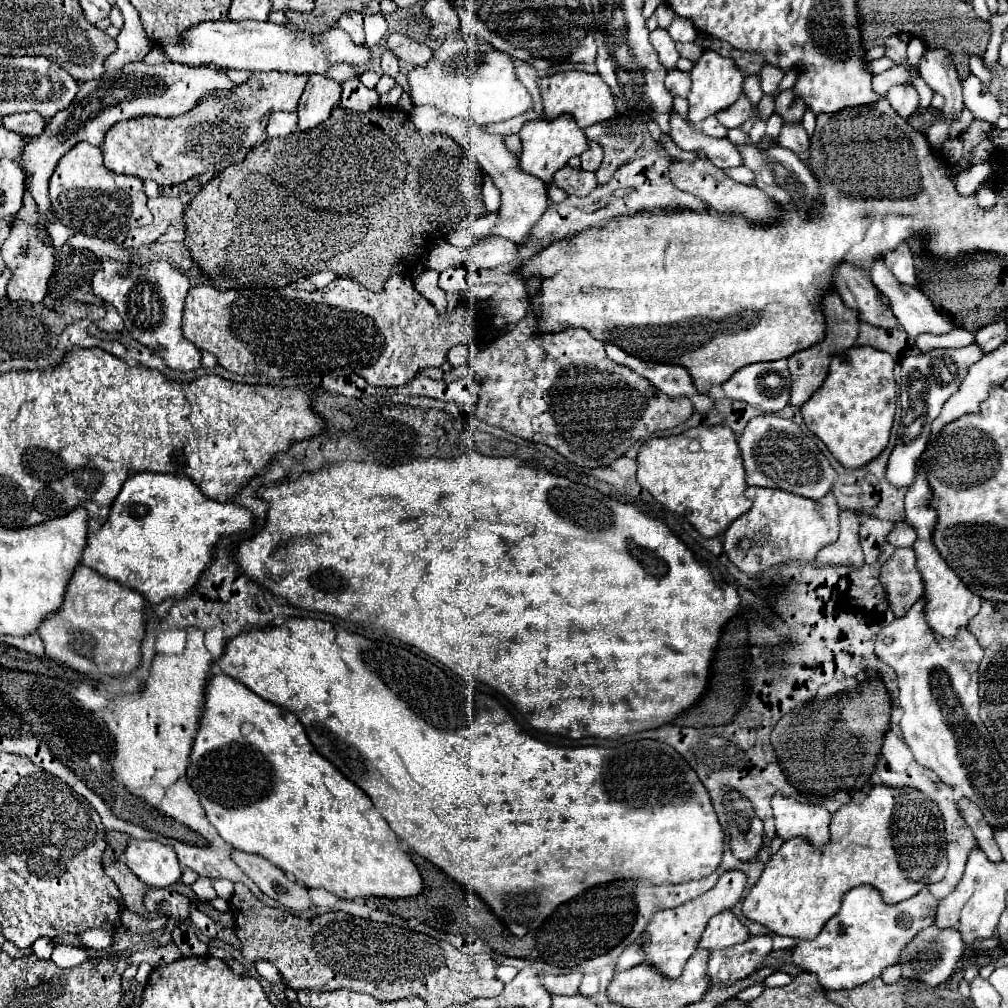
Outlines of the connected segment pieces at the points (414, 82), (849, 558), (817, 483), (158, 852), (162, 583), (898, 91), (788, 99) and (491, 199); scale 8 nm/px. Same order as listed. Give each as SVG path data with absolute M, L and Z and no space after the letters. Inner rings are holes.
M448 37L448 39L444 39L444 43L442 43L440 47L434 49L432 59L430 59L424 67L414 67L414 69L408 71L410 97L412 97L412 103L414 103L414 105L432 105L432 107L436 107L440 113L450 115L450 117L460 117L460 119L464 119L464 109L474 109L474 119L468 119L468 121L474 121L474 123L478 123L480 127L486 127L486 125L490 125L490 123L498 123L498 121L506 121L506 119L512 119L512 117L516 117L516 115L522 115L522 113L526 113L526 111L532 107L532 97L530 97L530 93L528 93L526 87L516 79L516 75L512 73L512 69L514 69L512 59L510 59L508 55L496 51L496 49L494 49L492 45L488 45L486 41L474 41L474 39L464 39L464 37Z
M842 511L840 513L840 535L832 545L826 545L818 555L816 561L820 563L844 563L844 565L862 565L862 549L858 539L858 525L860 515Z
M760 415L750 419L746 429L738 435L738 445L742 449L748 485L774 487L802 497L822 499L838 477L812 437L804 435L794 421L778 415Z
M130 839L124 861L150 887L170 887L182 875L174 849L150 839Z
M138 473L130 475L124 483L120 495L116 497L108 521L98 533L88 535L88 547L84 549L82 563L108 579L116 579L120 585L140 591L152 605L164 599L184 599L194 593L196 583L204 569L212 563L214 547L220 537L248 531L254 525L254 513L240 507L234 501L218 503L208 499L192 479L184 475L158 475L158 473Z
M896 85L888 91L886 99L890 101L890 105L894 107L894 111L898 115L902 115L906 121L918 113L920 105L918 105L918 93L912 85Z
M778 85L778 91L774 91L776 97L776 113L782 117L784 123L800 123L804 117L804 105L794 97L792 91L788 91L788 87ZM784 91L784 93L780 93ZM780 93L780 95L778 95Z
M488 175L484 177L484 195L482 195L482 201L484 201L486 215L496 213L498 207L500 207L500 193L498 193L498 189L494 187L494 183L490 183L490 177L488 177Z

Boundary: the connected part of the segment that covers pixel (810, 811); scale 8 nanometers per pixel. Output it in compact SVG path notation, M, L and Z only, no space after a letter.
M780 793L772 797L776 835L780 839L802 837L812 847L824 847L830 841L830 813L822 805L802 805Z

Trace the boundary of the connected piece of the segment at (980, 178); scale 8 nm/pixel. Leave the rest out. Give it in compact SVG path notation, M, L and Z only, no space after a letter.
M987 163L974 165L955 177L955 188L959 194L969 196L977 190L978 186L983 184L990 173L991 169Z

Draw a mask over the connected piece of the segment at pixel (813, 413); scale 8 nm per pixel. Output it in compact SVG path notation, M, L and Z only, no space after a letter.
M852 347L832 359L824 385L800 407L806 427L826 443L834 459L846 469L858 469L870 463L890 441L896 413L894 365L890 353Z

